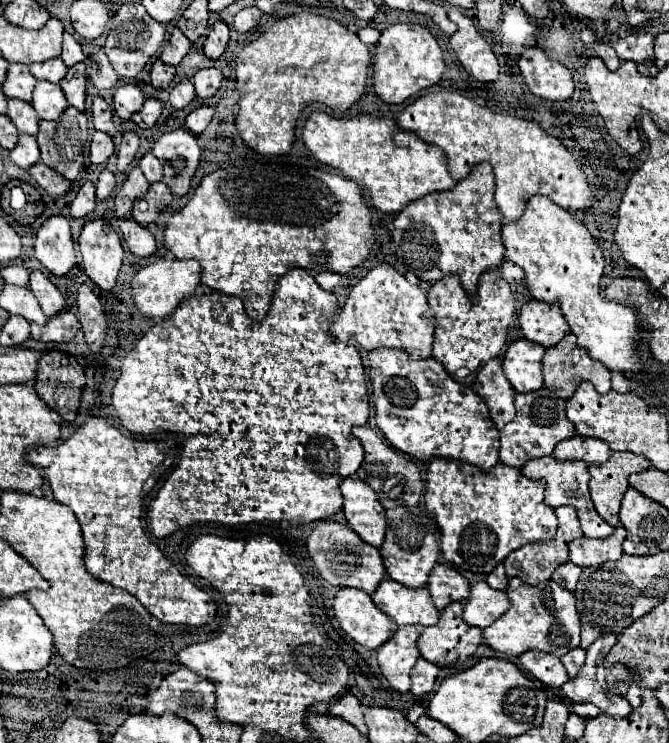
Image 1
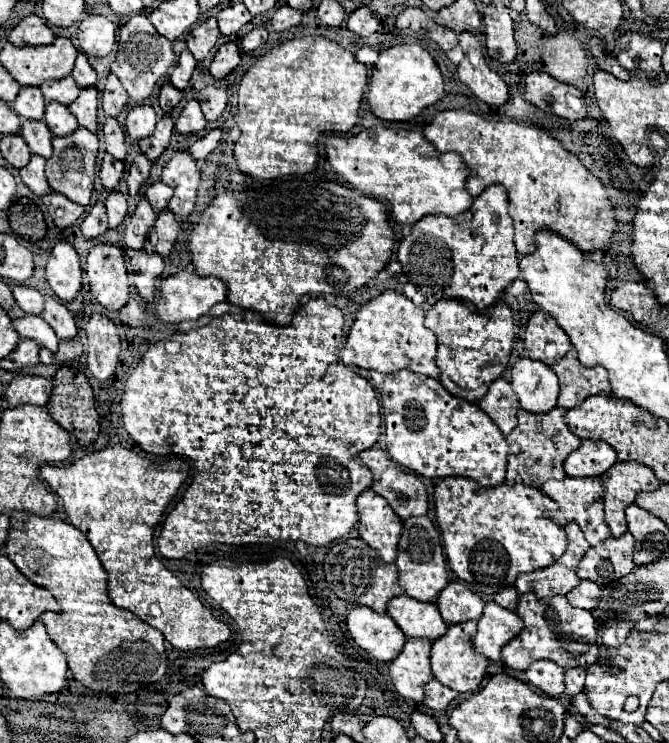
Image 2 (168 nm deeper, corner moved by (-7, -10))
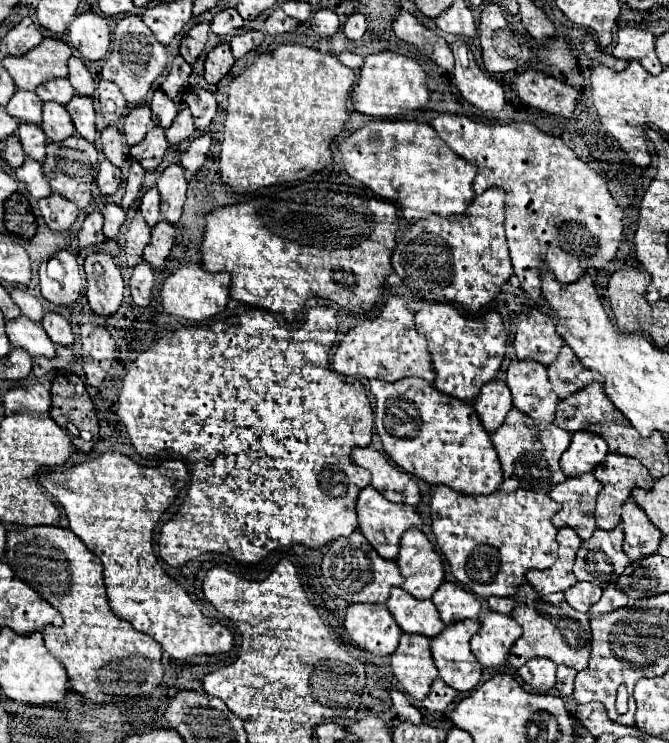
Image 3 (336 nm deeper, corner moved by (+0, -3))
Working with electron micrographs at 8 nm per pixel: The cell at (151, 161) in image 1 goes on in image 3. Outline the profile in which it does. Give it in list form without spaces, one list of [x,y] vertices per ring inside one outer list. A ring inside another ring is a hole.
[[[149,189],[145,191],[145,195],[141,197],[139,203],[139,211],[143,213],[143,219],[149,227],[155,227],[161,221],[161,213],[159,213],[159,191],[157,189]]]

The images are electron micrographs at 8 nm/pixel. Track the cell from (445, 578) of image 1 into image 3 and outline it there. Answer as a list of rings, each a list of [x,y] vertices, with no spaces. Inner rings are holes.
[[[443,583],[431,601],[447,625],[463,619],[477,619],[481,613],[479,599],[455,583]]]

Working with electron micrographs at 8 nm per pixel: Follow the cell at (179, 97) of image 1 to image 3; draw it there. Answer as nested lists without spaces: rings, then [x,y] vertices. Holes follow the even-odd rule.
[[[181,109],[179,115],[175,117],[173,125],[165,131],[165,137],[169,141],[169,145],[179,145],[181,141],[189,139],[195,133],[195,125],[193,125],[193,117],[189,113],[189,109]]]

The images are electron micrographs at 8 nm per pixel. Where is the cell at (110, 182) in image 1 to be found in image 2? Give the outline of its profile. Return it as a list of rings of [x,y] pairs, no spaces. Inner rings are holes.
[[[112,190],[104,204],[106,204],[106,214],[108,214],[108,228],[120,226],[126,216],[126,196],[122,192]]]

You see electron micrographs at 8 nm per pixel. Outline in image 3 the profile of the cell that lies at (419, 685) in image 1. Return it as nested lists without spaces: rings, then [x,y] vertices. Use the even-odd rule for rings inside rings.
[[[437,679],[433,683],[433,689],[431,689],[429,697],[425,701],[421,701],[421,705],[427,711],[433,711],[433,713],[445,713],[455,697],[457,697],[457,691],[451,689],[449,685],[445,685],[443,679]]]

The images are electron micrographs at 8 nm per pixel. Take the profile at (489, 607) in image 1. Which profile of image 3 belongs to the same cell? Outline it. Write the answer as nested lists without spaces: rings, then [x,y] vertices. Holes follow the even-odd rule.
[[[487,611],[479,633],[475,633],[471,639],[471,651],[483,667],[501,667],[507,663],[509,651],[521,633],[521,625],[517,625],[511,615]]]

